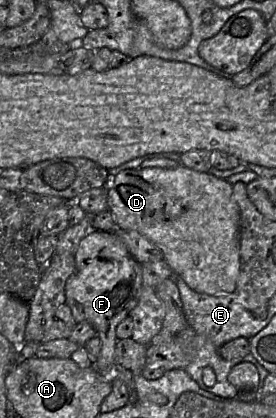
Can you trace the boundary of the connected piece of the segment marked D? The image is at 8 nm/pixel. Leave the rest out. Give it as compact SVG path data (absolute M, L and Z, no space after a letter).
M183 165L171 169L125 169L106 186L108 211L117 229L137 231L158 247L173 274L181 277L192 290L226 295L235 291L239 274L239 208L232 195L232 185L225 179Z

